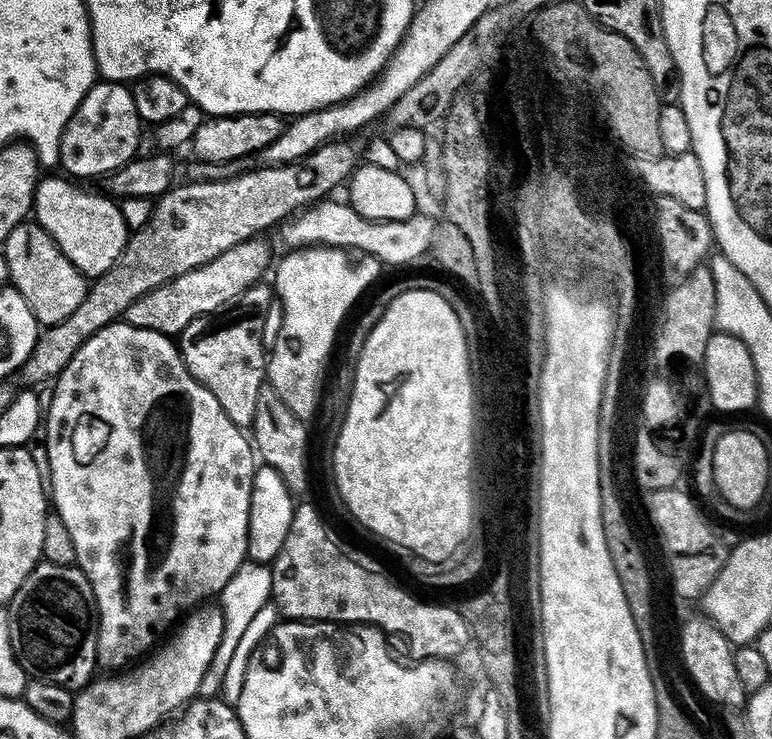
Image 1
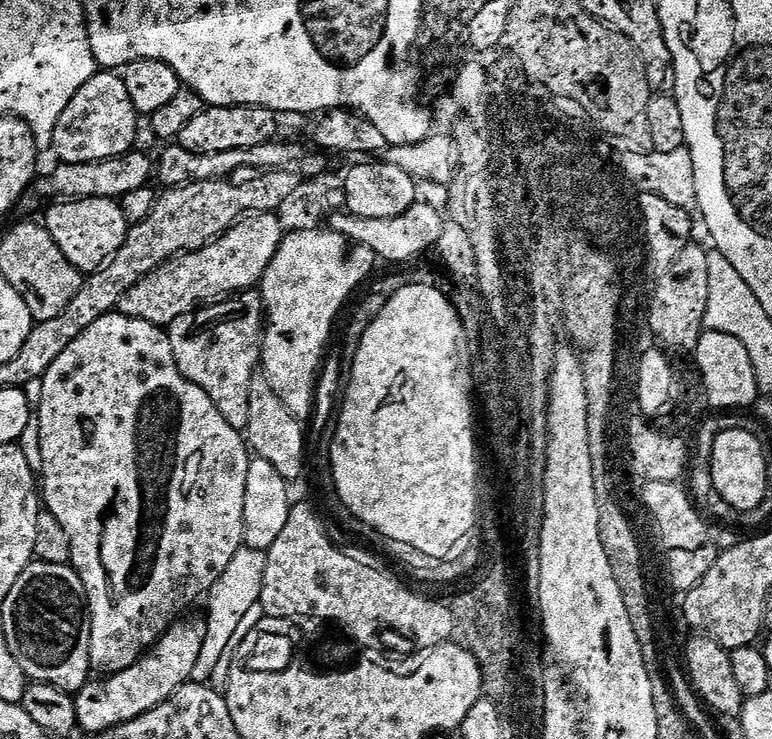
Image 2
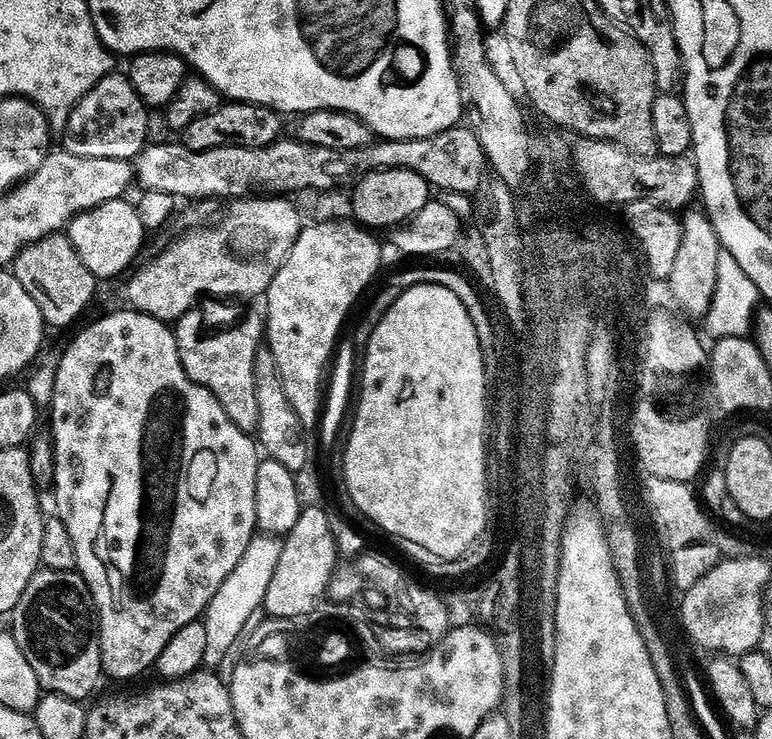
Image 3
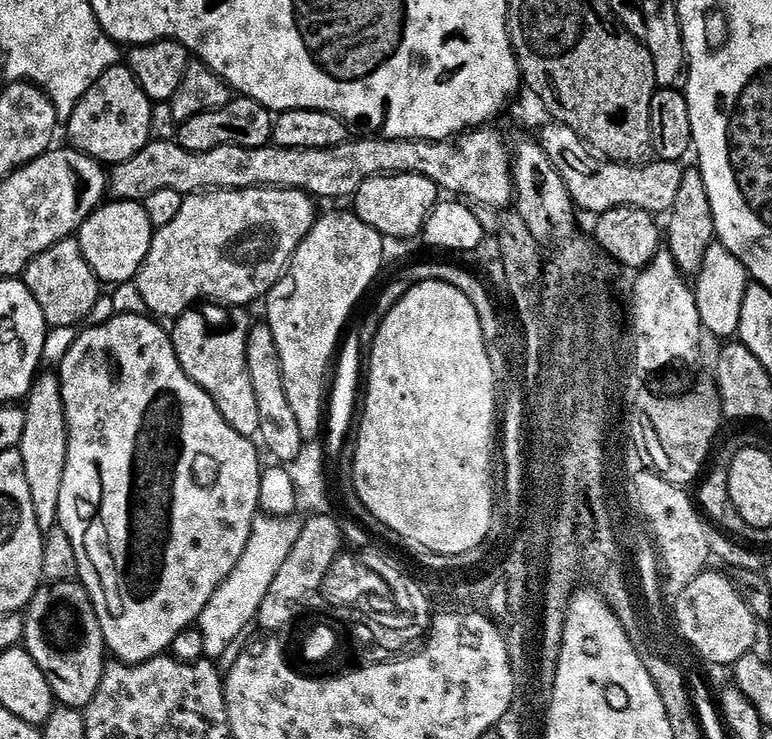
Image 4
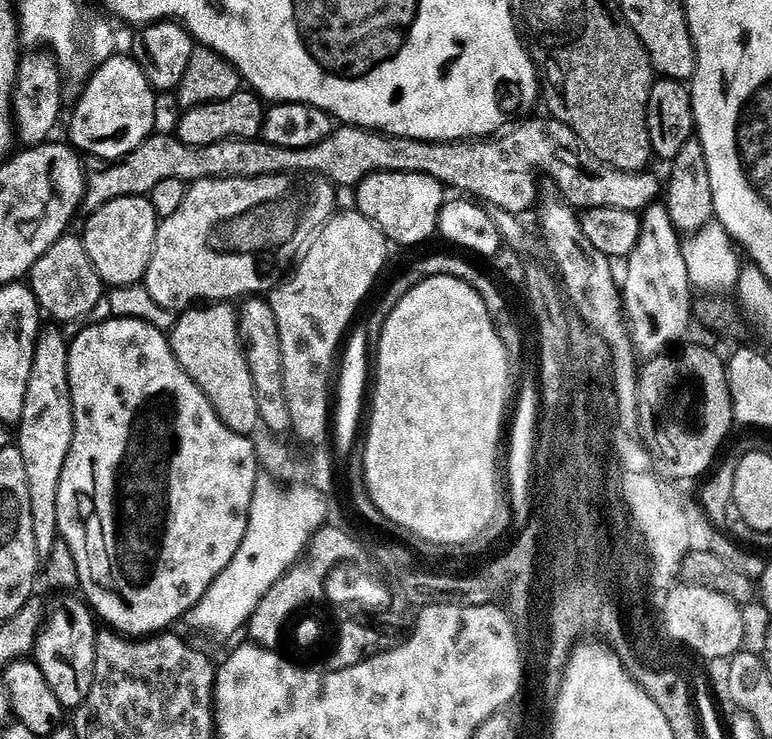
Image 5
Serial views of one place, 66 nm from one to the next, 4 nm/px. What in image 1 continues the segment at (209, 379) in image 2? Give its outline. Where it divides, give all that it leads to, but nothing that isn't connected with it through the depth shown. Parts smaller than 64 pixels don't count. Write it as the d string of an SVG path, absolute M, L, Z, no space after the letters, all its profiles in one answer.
M248 308L245 312L232 312L233 310L225 311L223 314L204 316L196 320L190 326L186 326L186 330L181 332L178 337L178 347L180 349L180 356L184 360L184 365L188 367L188 373L202 385L206 390L210 390L210 394L214 394L214 398L218 398L220 403L220 412L230 418L230 422L234 422L242 430L251 429L252 423L256 421L258 414L258 402L260 397L266 392L266 377L268 374L269 357L266 355L266 348L264 352L264 336L260 333L260 320L256 317L256 312L252 308Z

